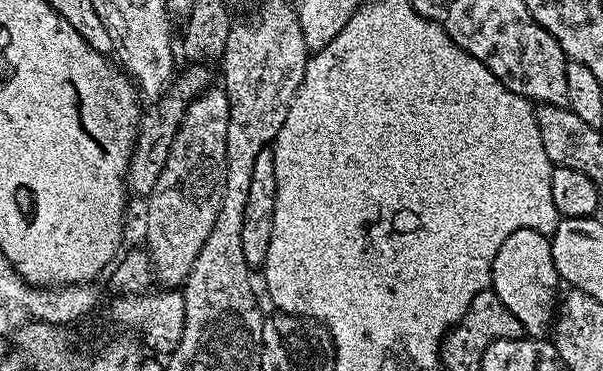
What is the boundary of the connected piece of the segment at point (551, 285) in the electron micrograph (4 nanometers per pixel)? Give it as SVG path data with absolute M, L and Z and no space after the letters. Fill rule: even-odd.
M520 228L500 244L500 252L494 257L492 289L500 300L520 320L523 331L529 337L545 339L551 333L559 301L560 279L552 260L550 238L532 228Z

